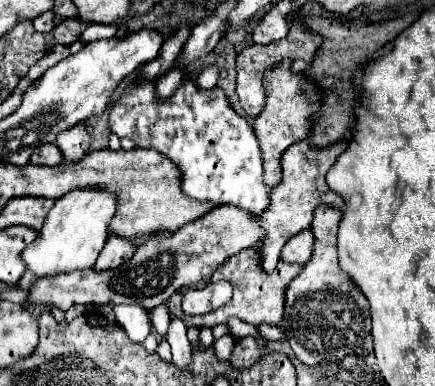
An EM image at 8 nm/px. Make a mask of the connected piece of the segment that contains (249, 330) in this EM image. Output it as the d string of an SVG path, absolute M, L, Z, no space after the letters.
M231 318L231 320L227 320L227 324L229 324L229 328L231 328L231 332L233 332L233 336L235 336L235 338L253 336L253 338L257 340L259 348L267 346L267 338L263 338L263 336L259 334L257 326L253 326L253 324L247 324L247 322L241 322L241 320L237 320L237 318Z

